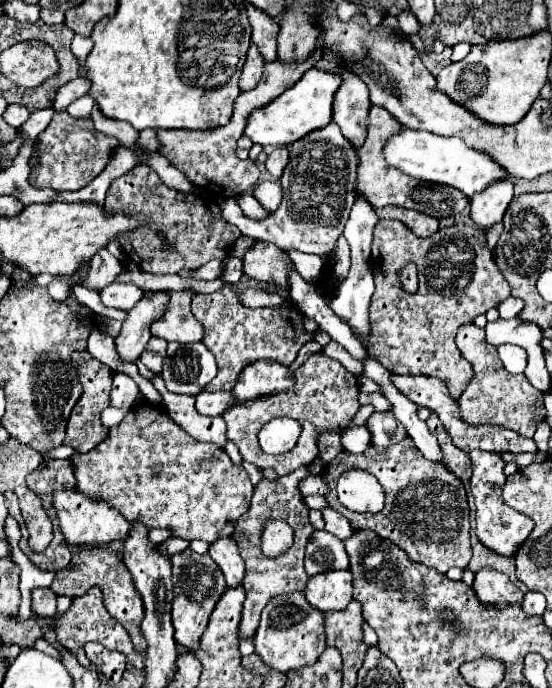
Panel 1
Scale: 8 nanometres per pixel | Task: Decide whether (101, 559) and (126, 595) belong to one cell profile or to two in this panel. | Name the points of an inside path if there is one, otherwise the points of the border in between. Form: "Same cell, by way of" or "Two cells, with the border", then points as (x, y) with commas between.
Same cell, by way of (115, 565)

